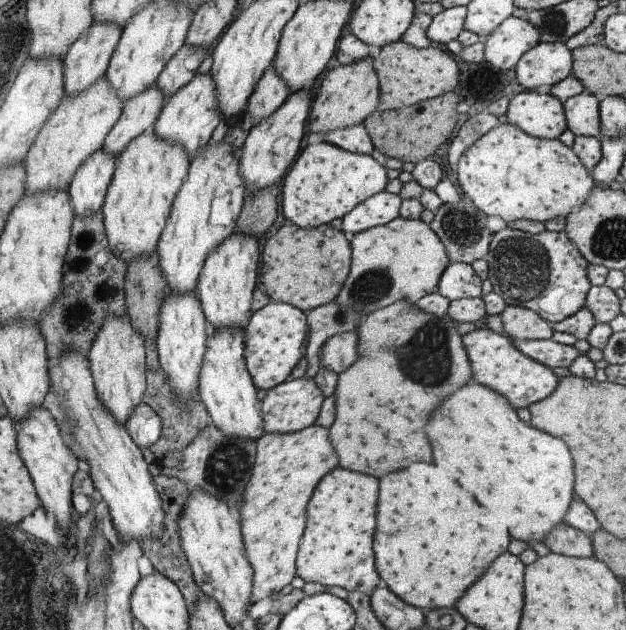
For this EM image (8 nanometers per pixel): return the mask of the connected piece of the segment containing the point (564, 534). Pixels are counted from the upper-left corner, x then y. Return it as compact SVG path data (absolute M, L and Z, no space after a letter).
M565 522L554 527L544 543L550 552L564 556L592 558L594 556L591 537Z

